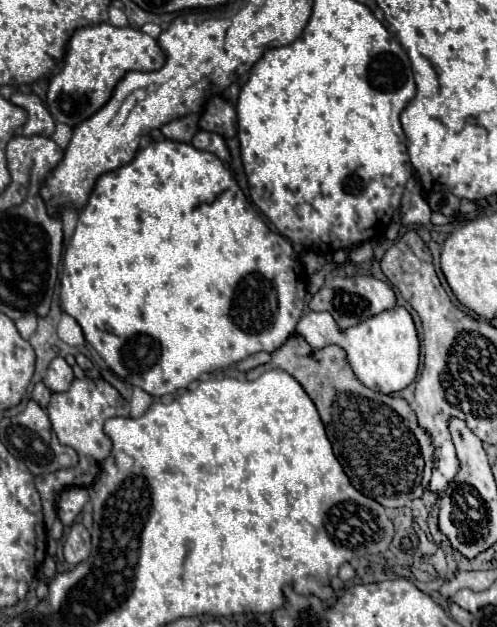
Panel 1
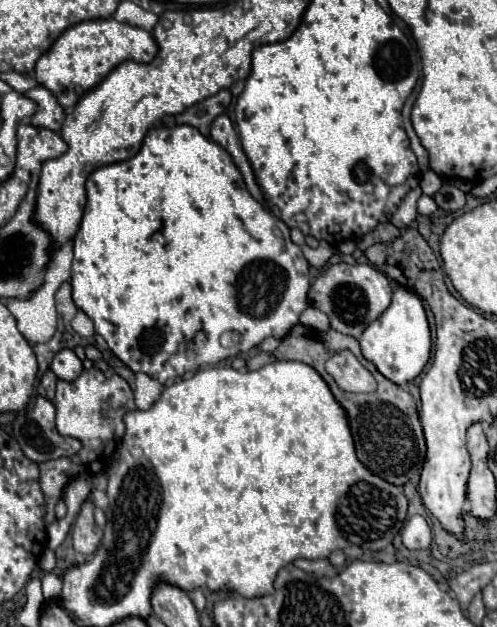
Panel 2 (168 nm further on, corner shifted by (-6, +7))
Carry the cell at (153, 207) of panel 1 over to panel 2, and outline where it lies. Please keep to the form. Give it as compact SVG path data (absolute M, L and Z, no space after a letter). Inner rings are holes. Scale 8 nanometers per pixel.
M179 124L173 128L153 128L147 132L141 150L125 162L115 162L109 166L97 168L87 178L87 206L83 212L83 220L79 226L77 236L73 238L73 268L71 268L71 286L73 286L73 302L79 310L83 310L95 324L95 332L103 336L113 350L113 354L123 360L133 372L145 372L151 378L167 384L187 370L197 370L203 364L217 364L229 356L237 356L259 346L267 336L283 338L297 322L299 314L309 306L307 292L309 292L309 262L303 258L303 252L297 244L289 238L289 226L267 212L245 188L243 176L235 162L231 160L229 152L219 144L207 140L197 128L189 124ZM171 248L185 248L185 260L173 260L169 254ZM229 334L229 346L223 346L223 336Z

